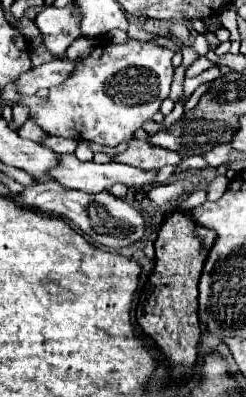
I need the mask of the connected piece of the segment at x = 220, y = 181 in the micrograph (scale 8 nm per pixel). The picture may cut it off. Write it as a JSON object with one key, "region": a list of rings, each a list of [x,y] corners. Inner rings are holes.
{"region":[[[225,176],[215,178],[215,180],[209,184],[209,194],[207,194],[207,200],[211,200],[211,202],[219,200],[219,198],[225,194],[227,186],[229,186],[229,180],[227,180]]]}

